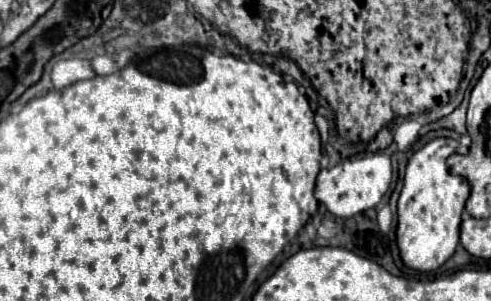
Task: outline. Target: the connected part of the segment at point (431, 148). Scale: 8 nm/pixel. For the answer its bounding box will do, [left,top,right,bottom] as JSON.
[396,137,468,271]

